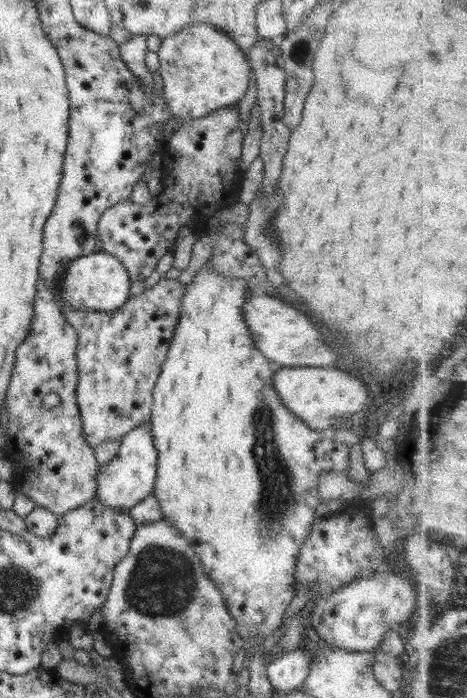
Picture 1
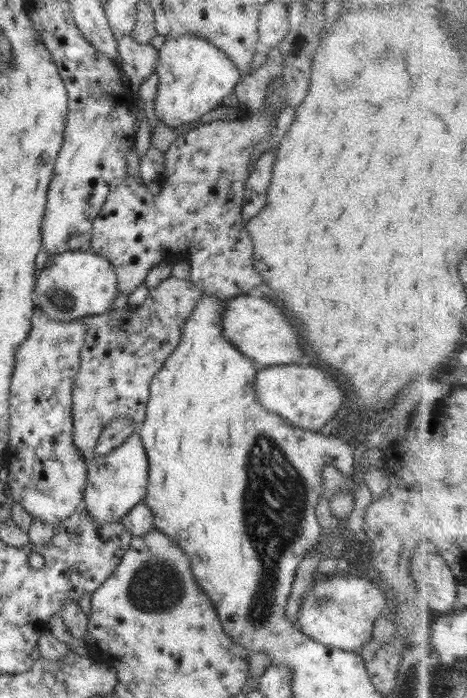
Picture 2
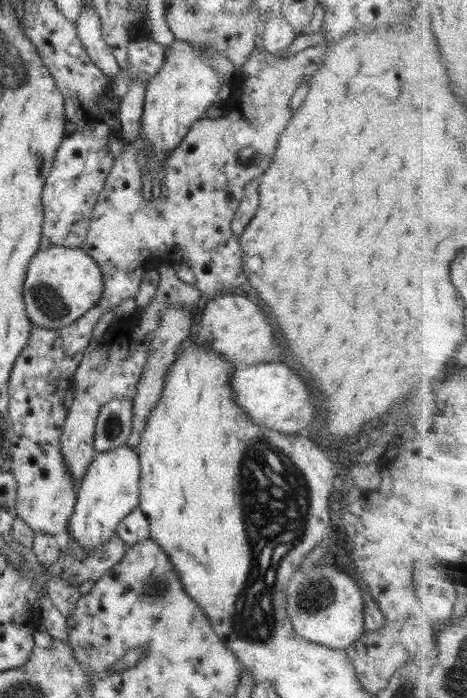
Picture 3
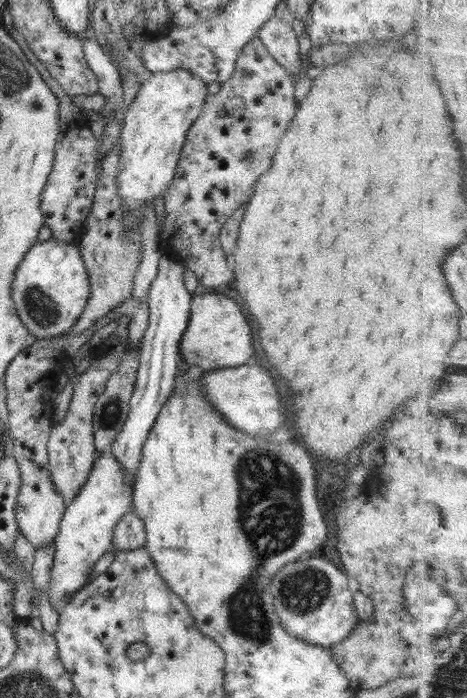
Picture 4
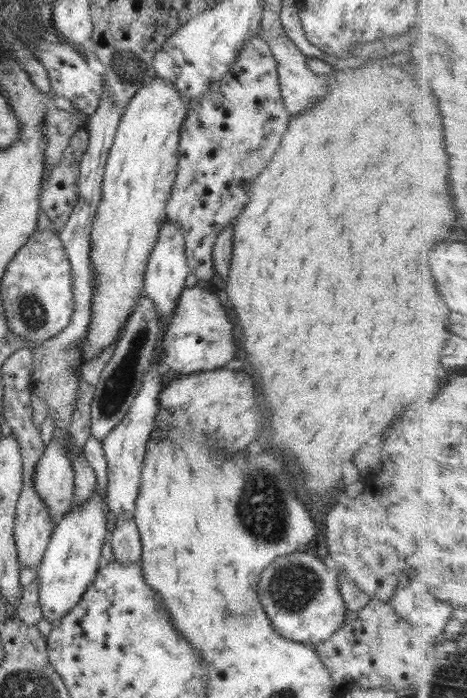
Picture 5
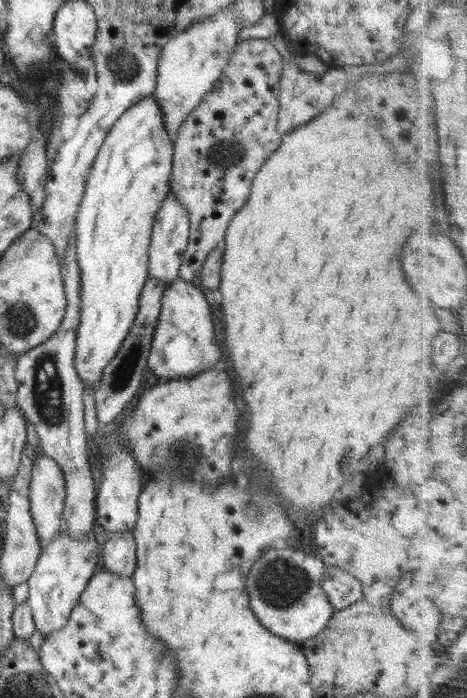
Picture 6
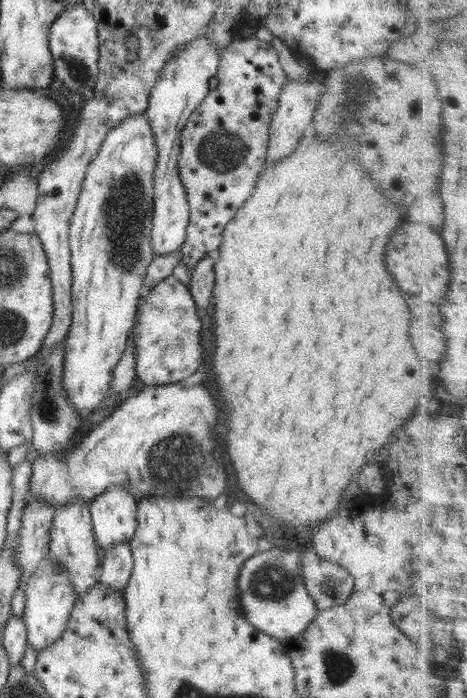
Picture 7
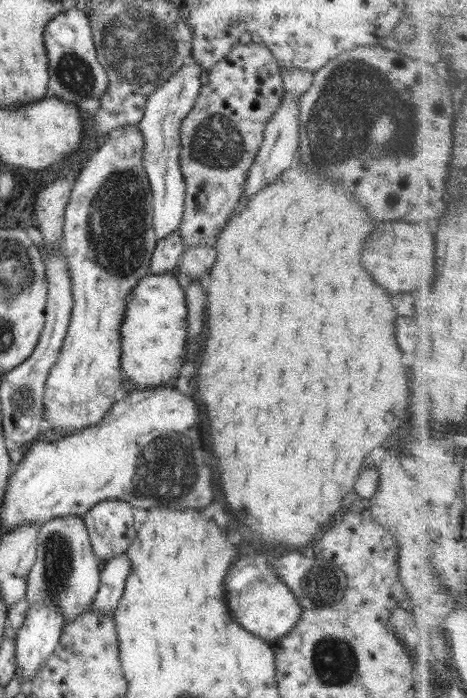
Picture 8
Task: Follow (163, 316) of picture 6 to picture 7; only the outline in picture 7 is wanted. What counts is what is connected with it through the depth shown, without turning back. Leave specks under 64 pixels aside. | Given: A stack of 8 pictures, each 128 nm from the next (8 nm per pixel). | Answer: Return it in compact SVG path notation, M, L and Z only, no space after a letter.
M170 275L158 282L156 288L136 306L136 321L130 337L136 343L136 378L144 385L178 384L192 376L202 364L202 322L196 301L188 289Z

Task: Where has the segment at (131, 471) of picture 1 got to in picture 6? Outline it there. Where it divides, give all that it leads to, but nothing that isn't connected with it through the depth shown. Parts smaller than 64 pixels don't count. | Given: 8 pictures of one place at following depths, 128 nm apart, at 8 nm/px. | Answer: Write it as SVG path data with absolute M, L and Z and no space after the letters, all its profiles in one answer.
M93 528L82 539L60 532L44 546L44 550L38 557L36 568L27 581L30 586L27 602L32 608L36 629L44 633L44 636L64 627L71 611L77 607L82 592L93 578L94 570L97 570L102 539L101 532Z

